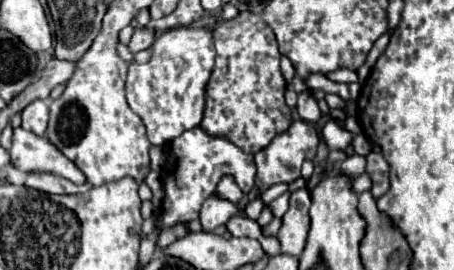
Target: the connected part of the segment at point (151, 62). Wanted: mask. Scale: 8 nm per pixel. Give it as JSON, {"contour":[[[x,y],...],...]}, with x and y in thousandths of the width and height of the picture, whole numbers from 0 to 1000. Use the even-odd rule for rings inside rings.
{"contour":[[[388,100],[344,137],[322,233],[291,233],[278,293],[278,359],[313,441],[335,537],[370,537],[405,485],[436,470],[449,426],[449,330],[471,248],[471,152],[458,107]]]}

